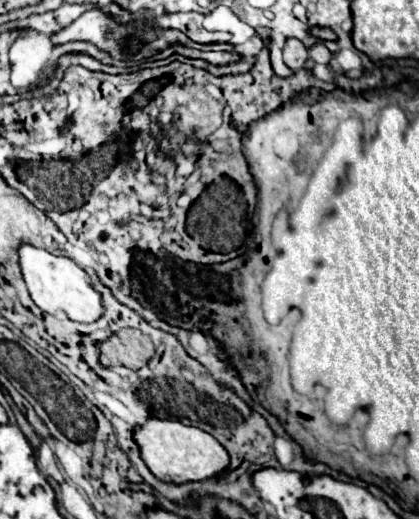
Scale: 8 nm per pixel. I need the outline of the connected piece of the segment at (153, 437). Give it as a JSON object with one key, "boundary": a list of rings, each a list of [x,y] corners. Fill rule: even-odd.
{"boundary":[[[149,418],[145,426],[135,430],[133,438],[141,448],[141,458],[147,464],[147,468],[153,472],[155,478],[165,482],[183,484],[191,480],[215,478],[215,476],[221,476],[231,462],[227,450],[211,434],[173,420]]]}

